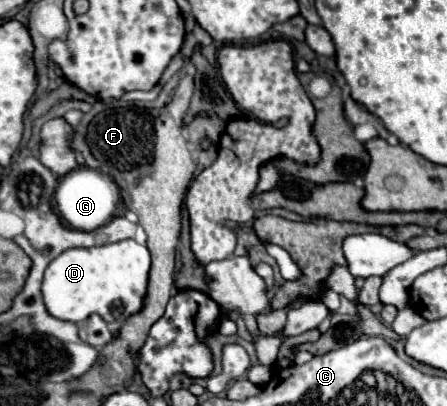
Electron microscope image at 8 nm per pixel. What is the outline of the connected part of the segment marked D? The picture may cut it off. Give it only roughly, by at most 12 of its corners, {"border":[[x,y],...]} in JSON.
{"border":[[136,240],[72,248],[42,296],[60,320],[124,324],[144,308],[150,252]]}

